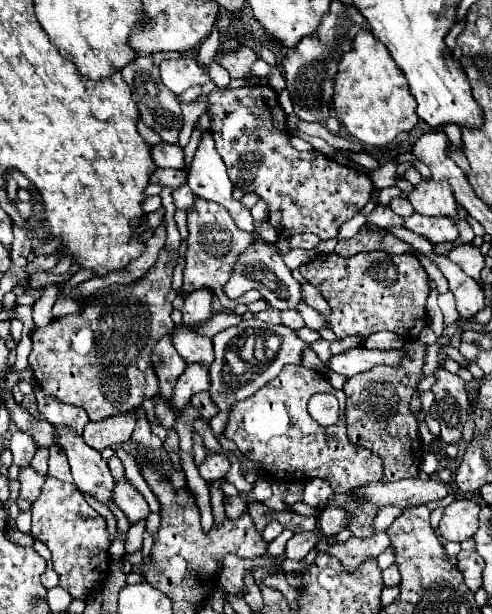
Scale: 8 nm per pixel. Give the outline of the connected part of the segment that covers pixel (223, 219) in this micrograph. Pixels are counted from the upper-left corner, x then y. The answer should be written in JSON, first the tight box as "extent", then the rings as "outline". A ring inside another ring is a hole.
{"extent":[183,197,261,309],"outline":[[[195,197],[193,209],[187,211],[187,219],[189,219],[189,243],[187,243],[187,253],[185,253],[187,265],[183,271],[183,291],[191,293],[195,289],[209,287],[219,297],[221,305],[230,309],[234,309],[237,303],[245,305],[255,299],[261,299],[259,291],[247,291],[245,295],[241,295],[235,301],[227,299],[223,295],[223,285],[227,283],[227,279],[231,275],[231,267],[235,265],[235,259],[253,241],[251,233],[239,231],[239,227],[235,227],[235,223],[231,223],[231,215],[227,215],[227,211],[223,211],[223,207],[219,207],[217,203],[207,203],[205,199],[199,199],[199,197]]]}

